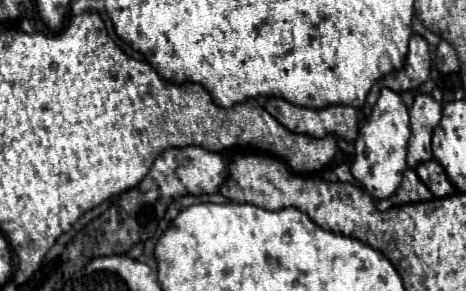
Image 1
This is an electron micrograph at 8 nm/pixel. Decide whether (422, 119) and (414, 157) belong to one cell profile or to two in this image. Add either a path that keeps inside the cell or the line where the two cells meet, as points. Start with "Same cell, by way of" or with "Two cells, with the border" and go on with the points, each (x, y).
Same cell, by way of (421, 137)

